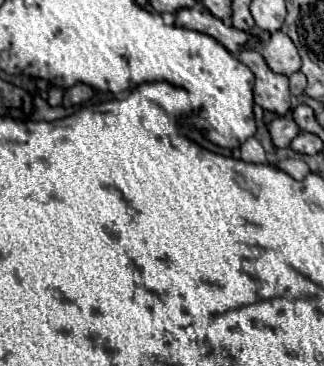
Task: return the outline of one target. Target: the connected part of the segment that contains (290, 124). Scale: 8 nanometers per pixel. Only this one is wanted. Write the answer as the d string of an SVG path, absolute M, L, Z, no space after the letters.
M292 116L274 118L270 124L270 136L278 148L288 148L290 142L294 140L294 136L298 136L298 134L300 134L300 128Z

